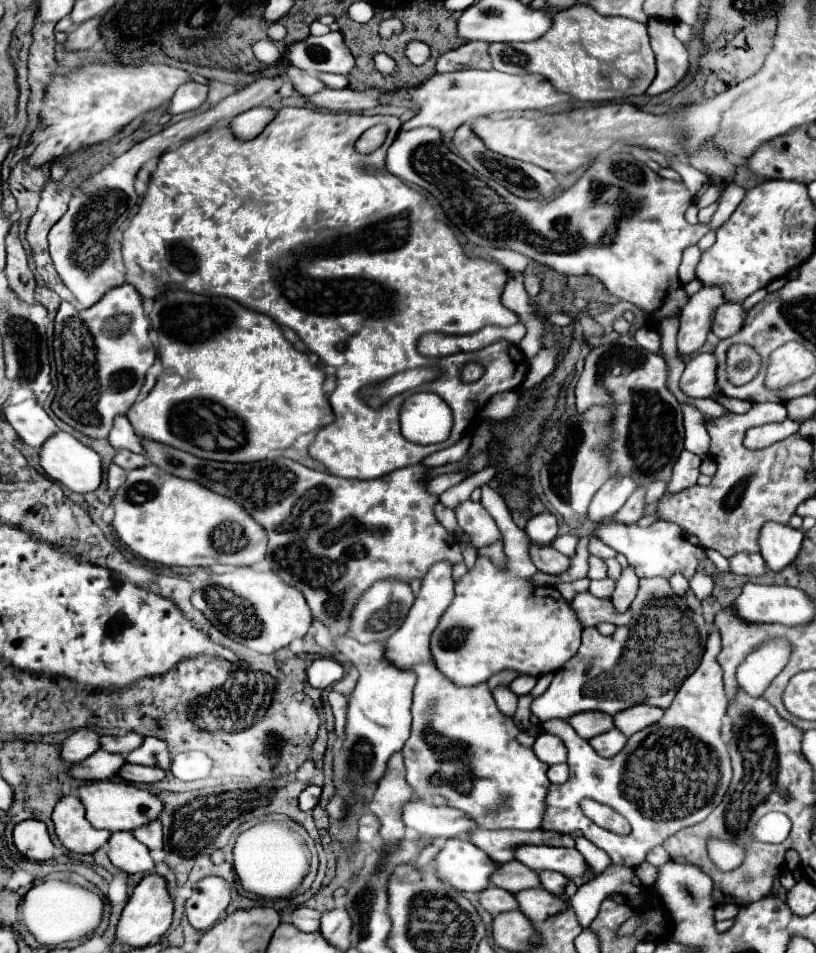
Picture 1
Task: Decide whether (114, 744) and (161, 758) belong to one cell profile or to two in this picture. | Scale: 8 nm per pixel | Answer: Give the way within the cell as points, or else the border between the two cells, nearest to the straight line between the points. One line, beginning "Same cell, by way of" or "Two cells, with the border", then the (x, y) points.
Two cells, with the border (124, 755), (132, 752), (135, 748), (139, 748), (143, 743), (144, 737)

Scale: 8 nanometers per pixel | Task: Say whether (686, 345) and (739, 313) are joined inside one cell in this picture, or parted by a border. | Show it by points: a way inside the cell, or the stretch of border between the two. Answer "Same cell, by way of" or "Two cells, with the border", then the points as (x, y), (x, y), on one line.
Two cells, with the border (710, 334), (715, 308), (717, 306), (720, 306), (721, 304), (724, 304), (726, 301)

